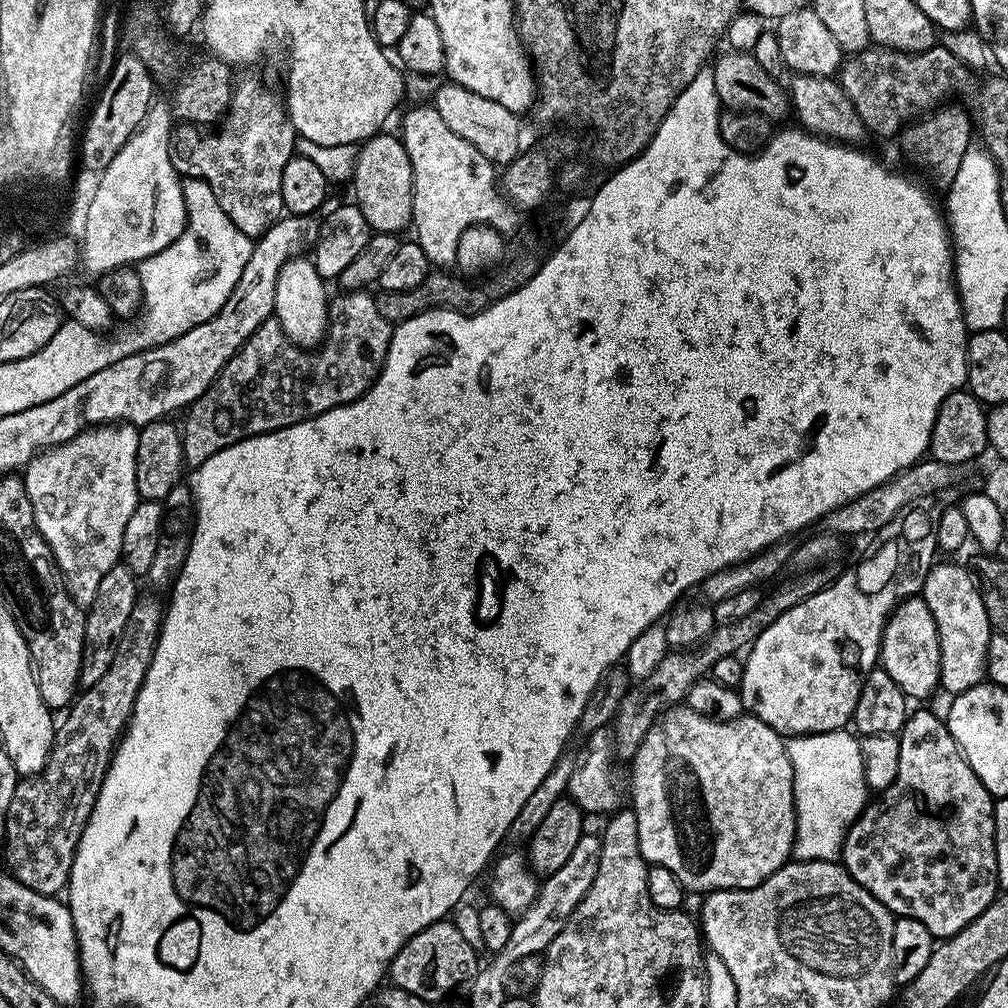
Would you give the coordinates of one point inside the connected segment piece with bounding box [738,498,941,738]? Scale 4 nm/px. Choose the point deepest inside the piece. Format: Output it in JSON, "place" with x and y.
{"place":[803,674]}

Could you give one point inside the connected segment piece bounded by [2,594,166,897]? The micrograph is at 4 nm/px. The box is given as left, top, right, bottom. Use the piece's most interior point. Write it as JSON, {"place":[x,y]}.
{"place":[49,811]}

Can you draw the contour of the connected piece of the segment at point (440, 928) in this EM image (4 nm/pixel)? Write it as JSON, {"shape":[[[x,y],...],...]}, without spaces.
{"shape":[[[445,918],[414,934],[414,938],[410,938],[410,942],[406,942],[402,950],[398,950],[390,965],[390,980],[392,976],[391,983],[395,987],[423,1000],[435,1002],[442,999],[447,992],[454,991],[459,984],[464,986],[472,980],[478,971],[476,960],[478,954],[470,946],[470,942],[466,942],[466,938],[458,934],[451,919]]]}

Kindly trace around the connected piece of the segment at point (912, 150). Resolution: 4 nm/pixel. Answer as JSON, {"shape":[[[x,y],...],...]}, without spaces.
{"shape":[[[963,103],[947,104],[940,106],[945,108],[929,111],[919,122],[909,123],[898,136],[898,140],[904,143],[905,154],[917,160],[941,190],[952,187],[954,174],[958,174],[958,166],[962,166],[962,158],[974,140],[974,121],[967,107]]]}

